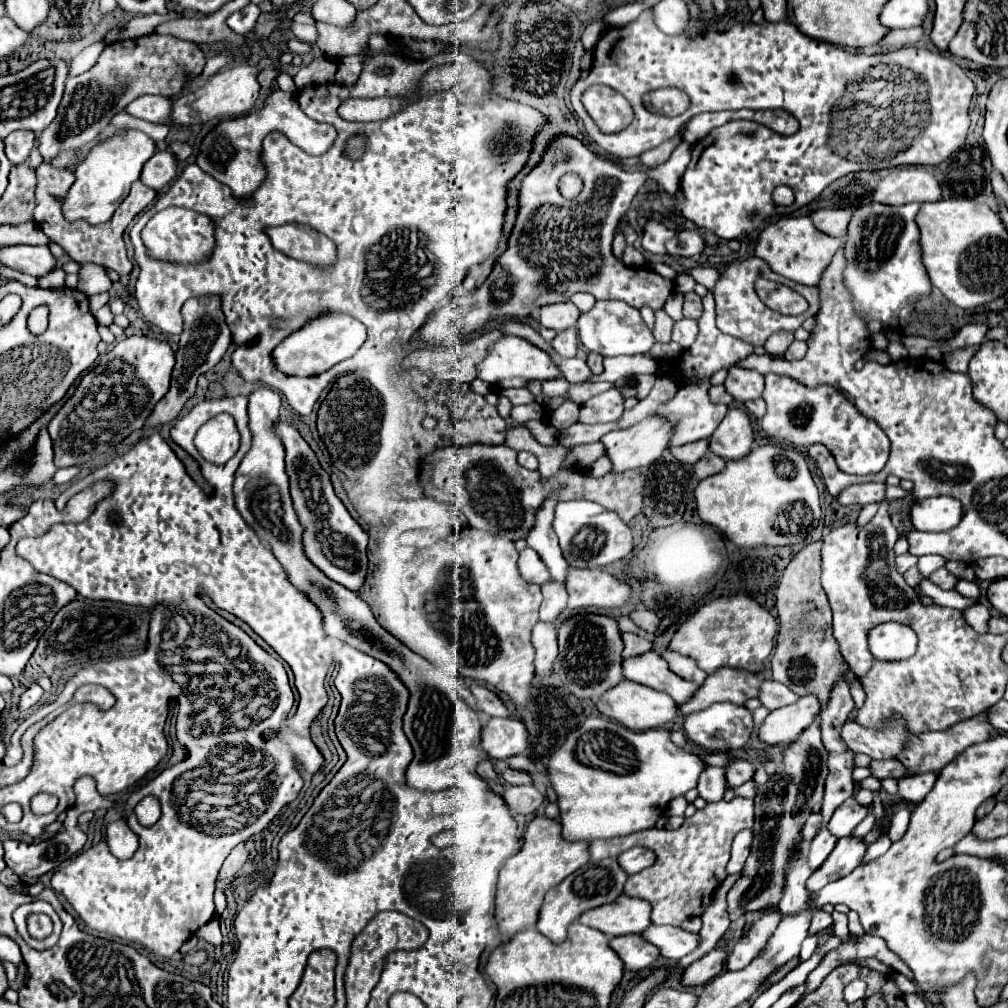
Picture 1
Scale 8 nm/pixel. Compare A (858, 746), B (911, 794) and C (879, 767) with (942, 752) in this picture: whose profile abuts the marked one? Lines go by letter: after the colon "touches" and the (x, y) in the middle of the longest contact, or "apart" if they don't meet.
A: touches (904, 746)
B: touches (921, 773)
C: touches (901, 765)

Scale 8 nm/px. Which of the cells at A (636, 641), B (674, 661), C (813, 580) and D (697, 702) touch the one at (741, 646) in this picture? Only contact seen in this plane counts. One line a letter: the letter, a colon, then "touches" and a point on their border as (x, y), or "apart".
A: apart
B: touches (690, 657)
C: touches (775, 639)
D: touches (736, 668)

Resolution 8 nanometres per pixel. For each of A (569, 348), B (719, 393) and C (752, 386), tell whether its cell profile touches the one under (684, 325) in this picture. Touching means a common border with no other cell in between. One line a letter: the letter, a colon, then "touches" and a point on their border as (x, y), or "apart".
A: apart
B: apart
C: apart

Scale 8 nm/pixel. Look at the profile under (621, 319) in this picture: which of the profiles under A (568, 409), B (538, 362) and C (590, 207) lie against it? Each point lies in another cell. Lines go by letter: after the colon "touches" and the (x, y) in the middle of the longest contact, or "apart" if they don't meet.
A: apart
B: apart
C: touches (619, 300)

